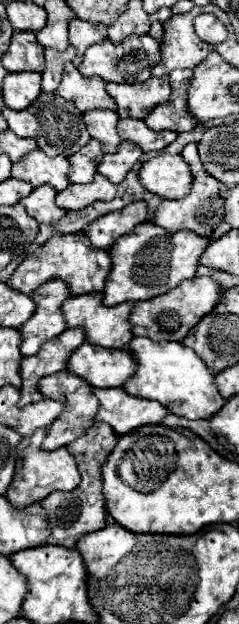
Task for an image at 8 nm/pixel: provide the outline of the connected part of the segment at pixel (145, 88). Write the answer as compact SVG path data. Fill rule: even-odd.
M164 75L164 77L152 77L150 81L136 85L108 83L106 91L118 103L120 117L144 119L156 105L170 99L170 81L168 75Z

